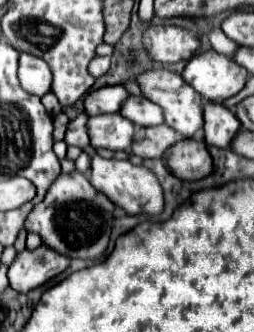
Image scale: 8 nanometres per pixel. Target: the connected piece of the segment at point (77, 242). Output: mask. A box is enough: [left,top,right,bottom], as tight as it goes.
[26,173,114,259]

